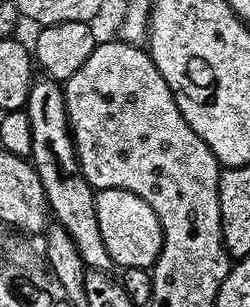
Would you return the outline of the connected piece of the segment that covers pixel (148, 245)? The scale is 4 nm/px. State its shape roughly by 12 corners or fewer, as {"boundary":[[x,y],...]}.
{"boundary":[[102,188],[95,215],[121,268],[152,269],[159,218],[139,194]]}

